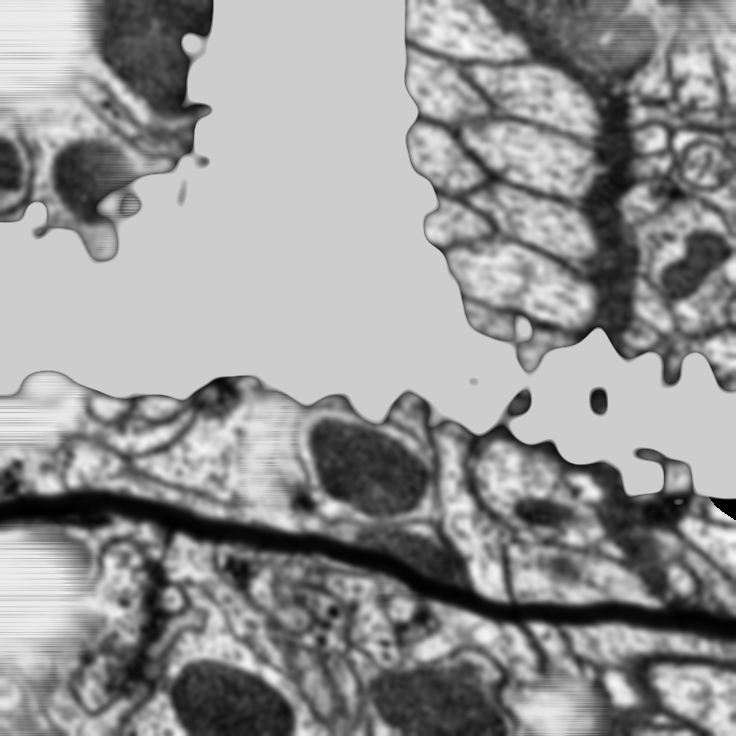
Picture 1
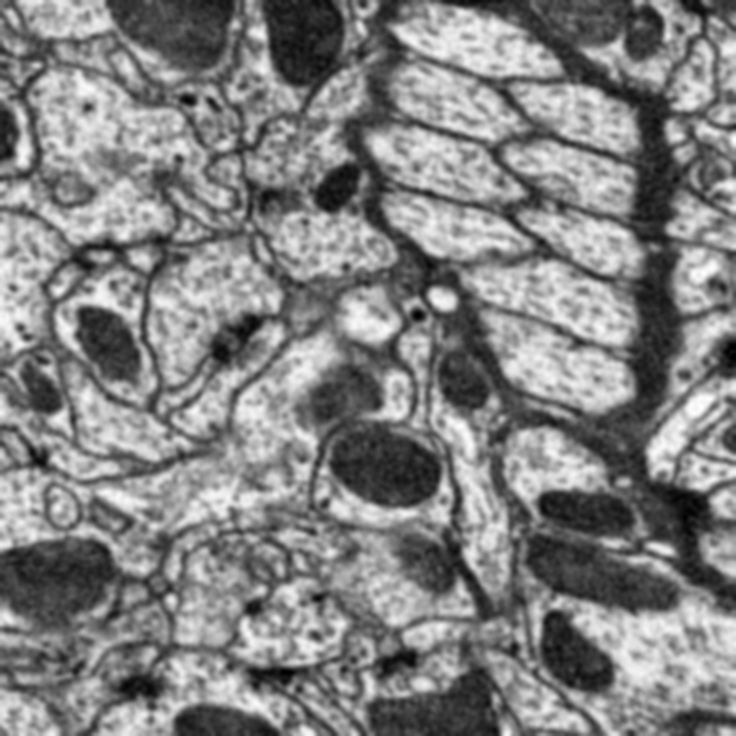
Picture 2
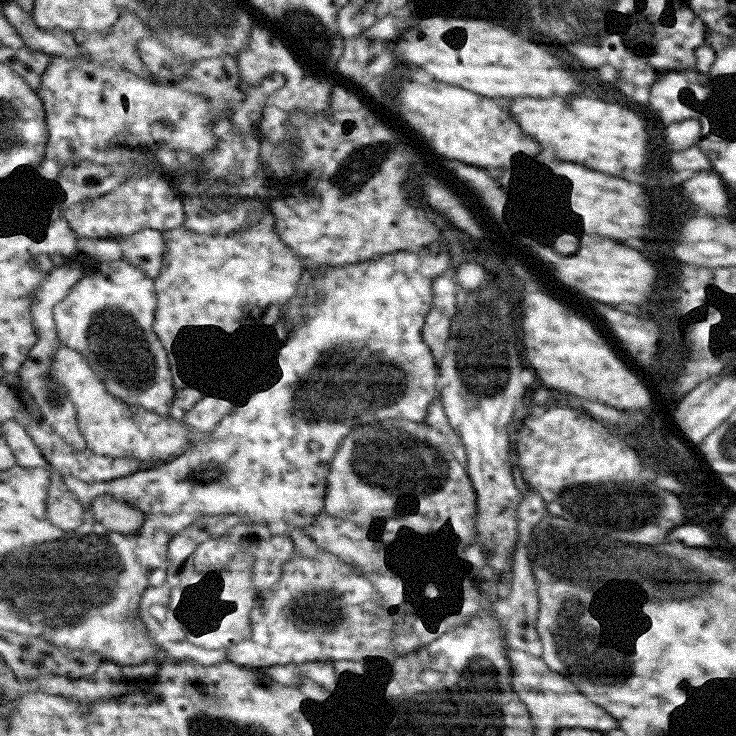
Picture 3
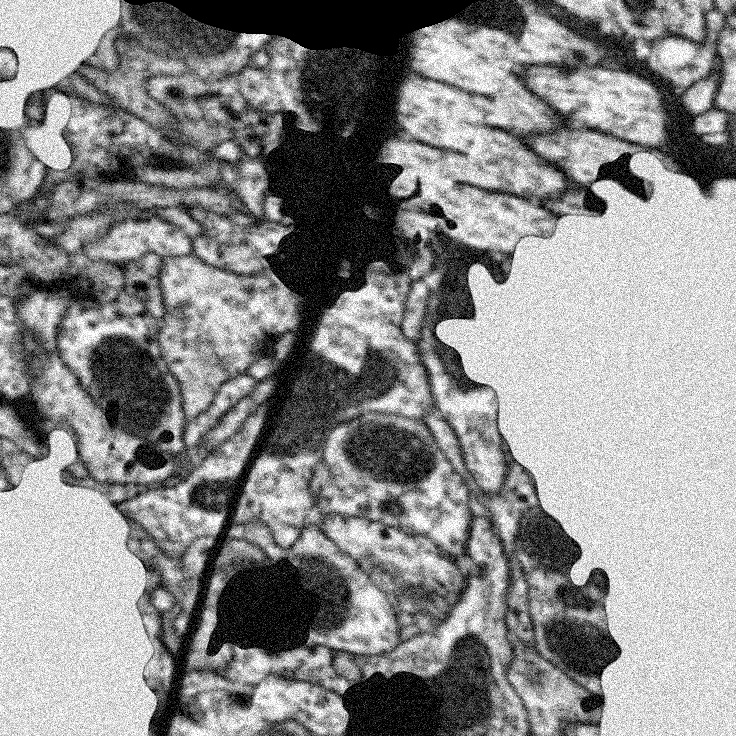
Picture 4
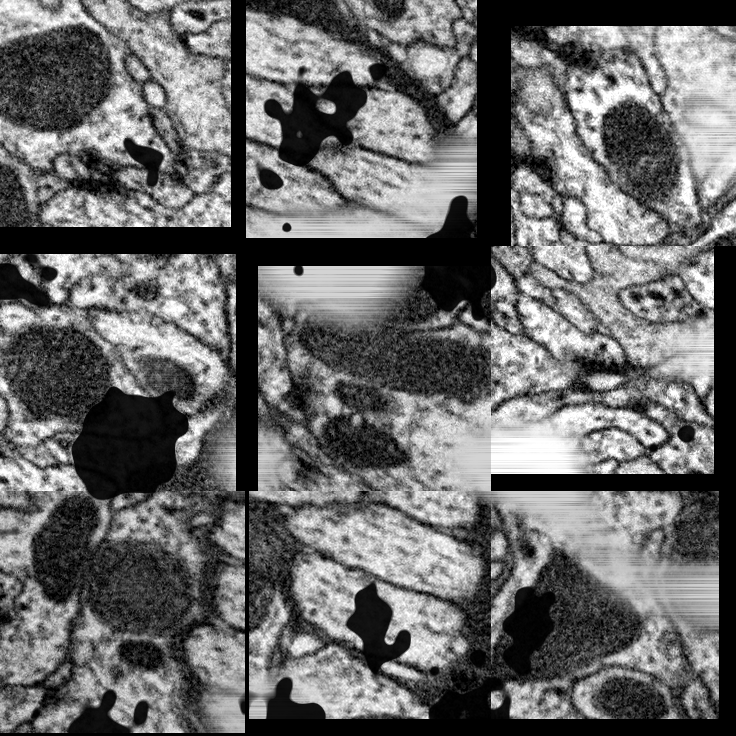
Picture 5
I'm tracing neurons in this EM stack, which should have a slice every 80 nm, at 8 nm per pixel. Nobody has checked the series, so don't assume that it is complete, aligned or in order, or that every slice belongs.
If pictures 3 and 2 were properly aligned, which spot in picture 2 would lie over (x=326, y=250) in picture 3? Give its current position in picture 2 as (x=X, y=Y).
(x=312, y=264)

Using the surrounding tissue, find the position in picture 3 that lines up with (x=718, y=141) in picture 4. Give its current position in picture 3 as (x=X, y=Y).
(x=712, y=172)

